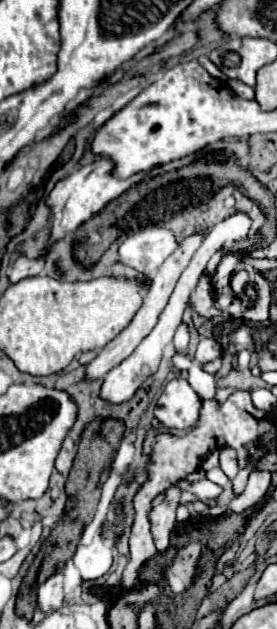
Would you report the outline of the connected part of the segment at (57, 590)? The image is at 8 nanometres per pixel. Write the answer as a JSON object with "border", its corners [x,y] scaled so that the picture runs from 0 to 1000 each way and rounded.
{"border":[[[227,906],[177,916],[141,932],[141,967],[155,973],[191,973],[227,963]]]}

